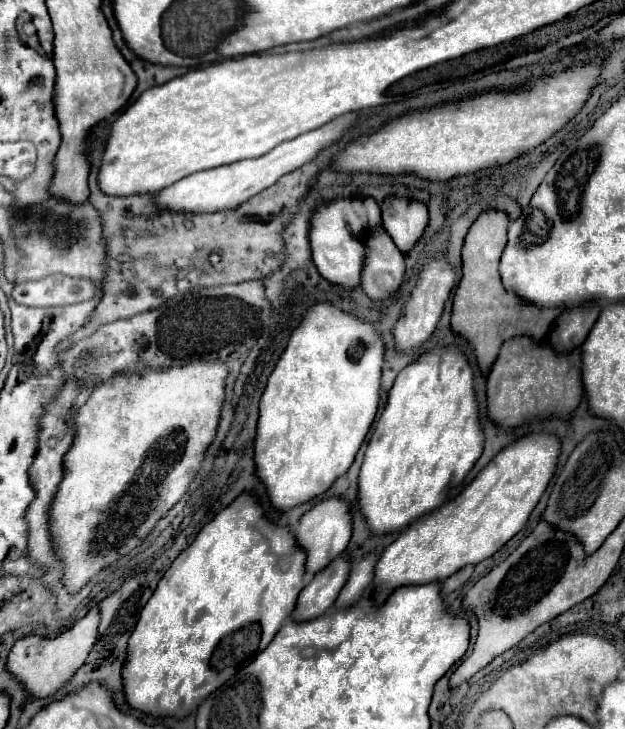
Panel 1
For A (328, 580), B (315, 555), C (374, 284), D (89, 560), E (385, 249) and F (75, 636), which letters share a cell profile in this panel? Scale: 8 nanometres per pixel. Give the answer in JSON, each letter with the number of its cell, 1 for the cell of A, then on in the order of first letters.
{"A":1,"B":2,"C":3,"D":4,"E":3,"F":5}

